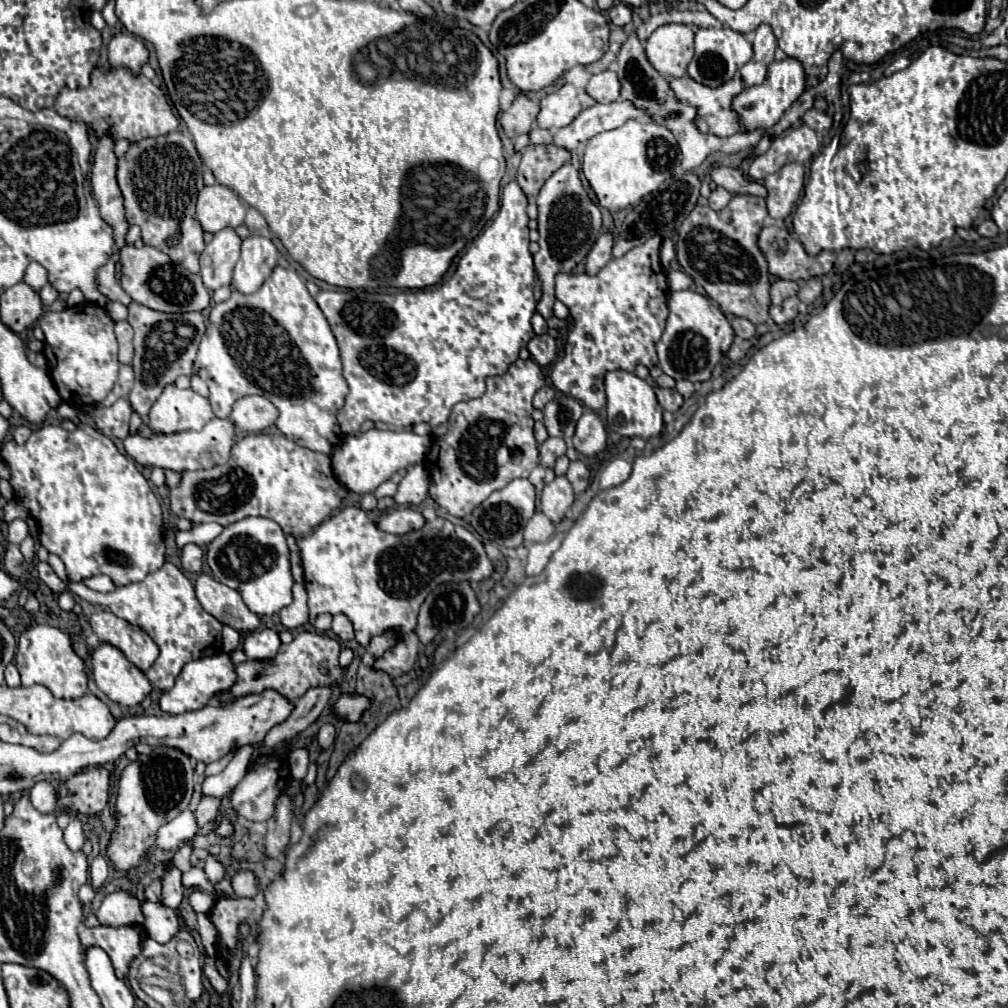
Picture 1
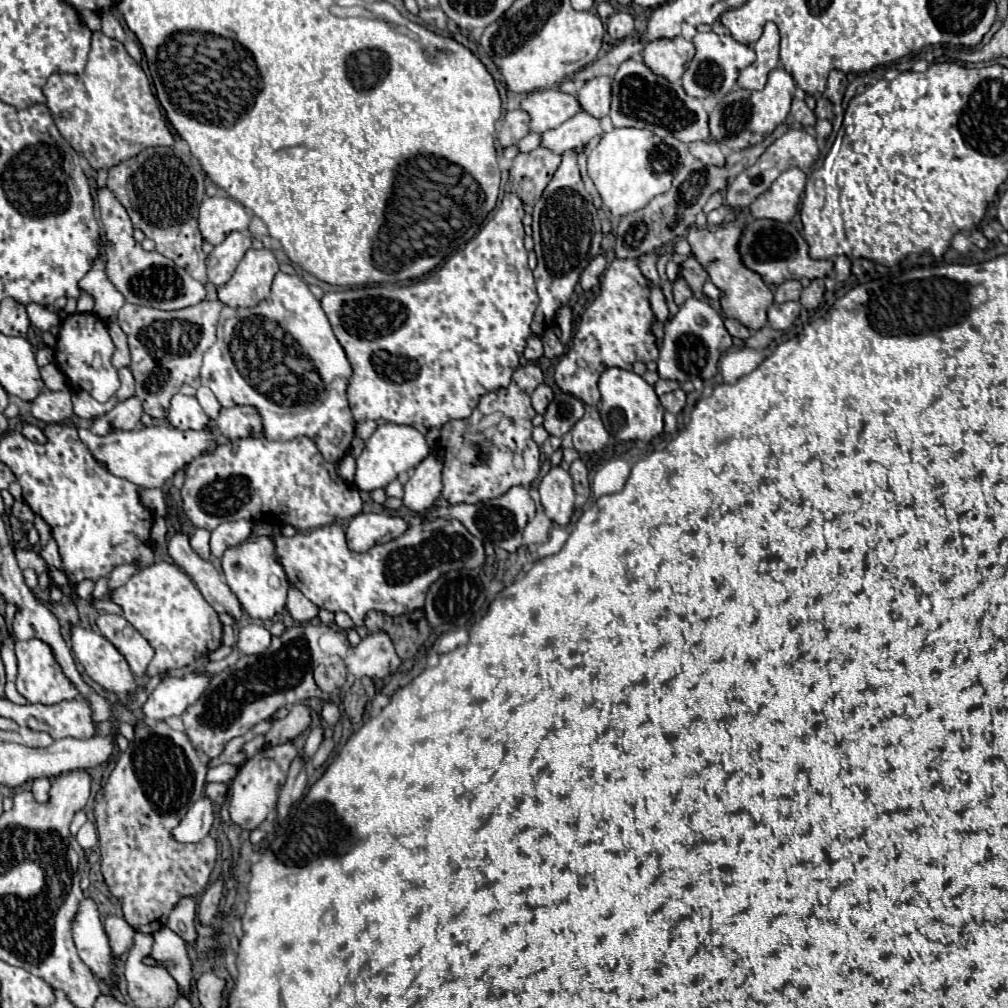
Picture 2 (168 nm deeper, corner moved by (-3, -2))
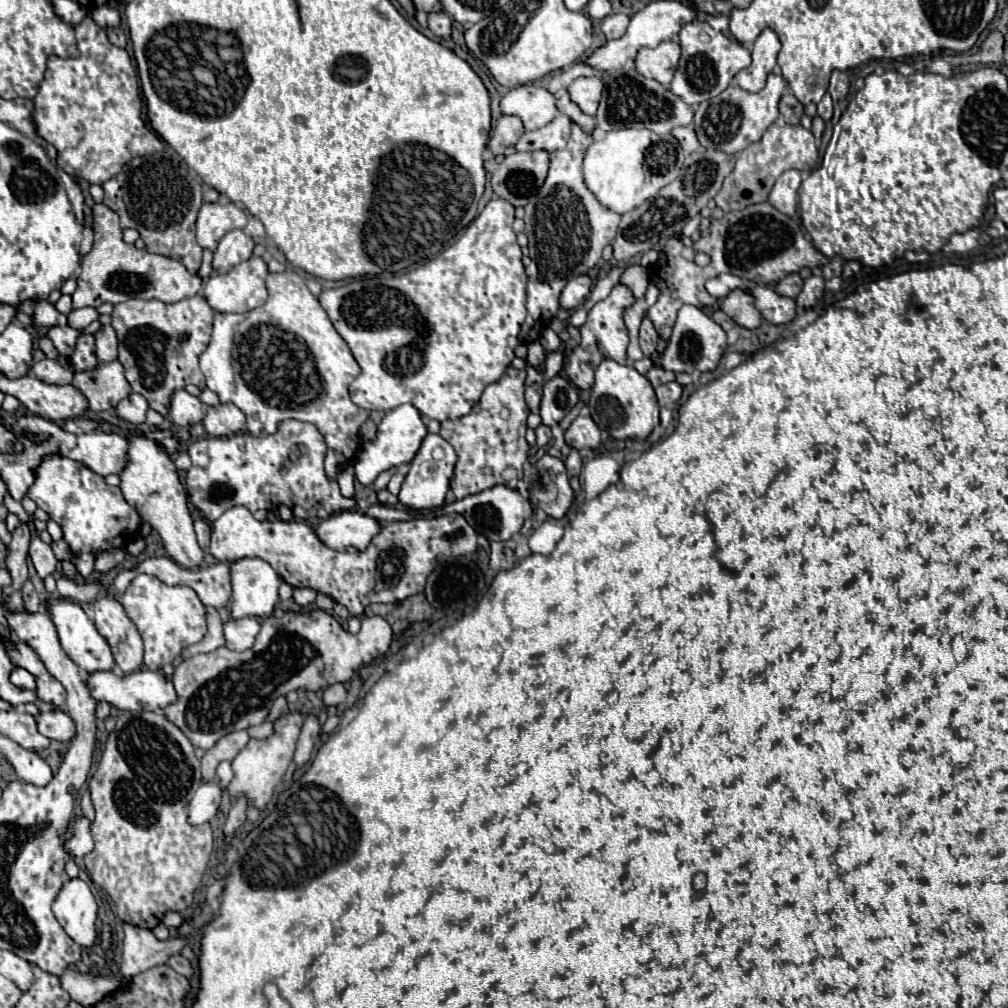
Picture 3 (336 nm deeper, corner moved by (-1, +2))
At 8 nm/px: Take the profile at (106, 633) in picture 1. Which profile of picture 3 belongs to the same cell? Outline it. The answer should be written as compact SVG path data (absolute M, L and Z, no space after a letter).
M110 591L94 601L94 623L98 633L108 641L114 661L124 673L132 673L142 667L142 637L126 615L122 603Z

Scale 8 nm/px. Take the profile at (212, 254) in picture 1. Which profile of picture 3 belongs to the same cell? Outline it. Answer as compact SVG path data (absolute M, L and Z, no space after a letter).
M230 231L218 243L212 265L218 273L228 273L238 263L248 261L252 255L252 249L254 249L252 237L248 237L244 231Z

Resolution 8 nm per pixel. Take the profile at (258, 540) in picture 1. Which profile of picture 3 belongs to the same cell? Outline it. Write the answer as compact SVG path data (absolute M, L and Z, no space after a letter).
M240 559L232 565L232 617L270 617L282 577L262 559Z

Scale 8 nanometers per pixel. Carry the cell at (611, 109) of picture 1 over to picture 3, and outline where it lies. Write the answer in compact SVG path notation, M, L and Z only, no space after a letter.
M556 115L550 125L544 125L542 129L528 131L520 137L516 143L516 151L554 151L554 149L564 149L566 141L570 137L570 125L572 121L566 115Z

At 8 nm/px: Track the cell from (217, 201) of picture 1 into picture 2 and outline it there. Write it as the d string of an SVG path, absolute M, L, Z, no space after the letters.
M206 197L200 205L200 233L202 237L218 245L232 231L246 231L252 215L244 205L230 197Z

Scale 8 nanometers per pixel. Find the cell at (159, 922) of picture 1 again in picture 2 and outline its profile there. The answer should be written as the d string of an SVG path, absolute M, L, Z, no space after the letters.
M168 927L158 929L154 933L152 957L156 957L156 961L168 961L168 973L178 981L180 991L192 999L192 961L184 941Z

